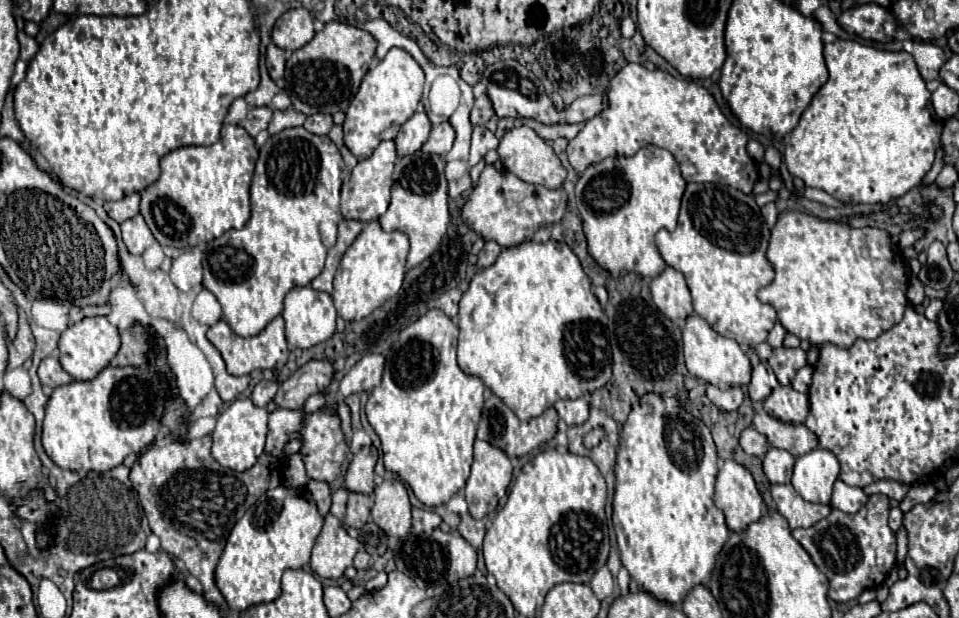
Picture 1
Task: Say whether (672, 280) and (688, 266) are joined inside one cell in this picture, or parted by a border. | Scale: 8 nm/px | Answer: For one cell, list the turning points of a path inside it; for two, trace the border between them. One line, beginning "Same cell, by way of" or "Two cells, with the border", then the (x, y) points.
Two cells, with the border (668, 267), (676, 268), (685, 277), (685, 280), (687, 281), (687, 286), (689, 287), (692, 296), (694, 313)

